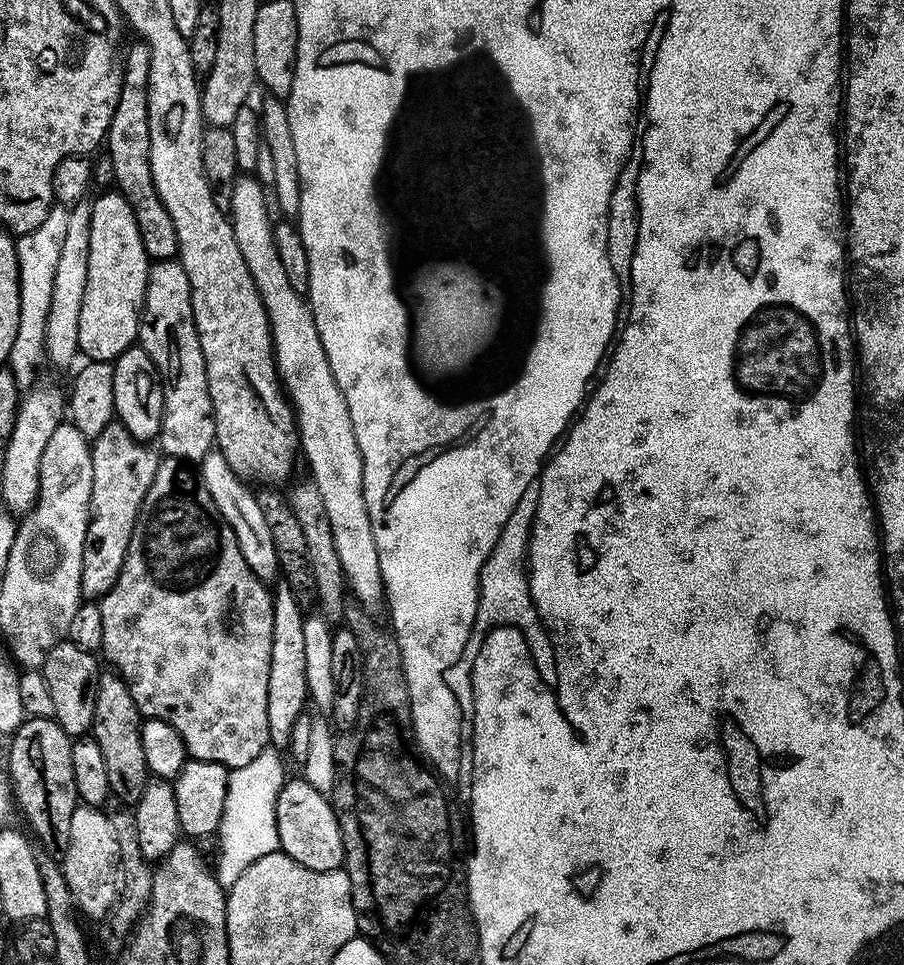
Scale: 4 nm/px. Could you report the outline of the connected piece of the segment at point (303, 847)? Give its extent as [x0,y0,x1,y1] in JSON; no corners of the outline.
[276,778,345,872]

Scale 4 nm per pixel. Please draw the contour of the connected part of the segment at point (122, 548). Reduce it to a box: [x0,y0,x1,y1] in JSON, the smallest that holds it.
[80,422,158,602]

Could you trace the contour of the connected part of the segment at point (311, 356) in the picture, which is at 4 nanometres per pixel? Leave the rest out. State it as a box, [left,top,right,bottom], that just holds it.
[229,174,386,610]

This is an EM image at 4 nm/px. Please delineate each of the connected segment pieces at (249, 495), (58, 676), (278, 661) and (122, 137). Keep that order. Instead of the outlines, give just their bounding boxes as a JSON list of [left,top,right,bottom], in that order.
[[198,450,280,582],[42,638,102,738],[266,582,309,750],[106,42,178,261]]

